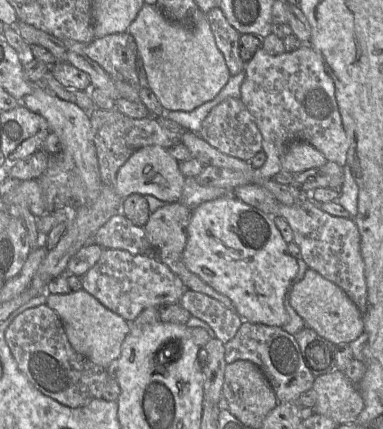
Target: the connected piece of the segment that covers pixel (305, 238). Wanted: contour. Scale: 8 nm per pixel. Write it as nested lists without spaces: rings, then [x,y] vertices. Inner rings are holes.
[[[303,193],[302,199],[294,205],[278,204],[277,215],[282,216],[291,226],[294,234],[294,242],[299,246],[301,258],[306,262],[308,267],[339,286],[364,316],[367,311],[367,283],[365,264],[361,254],[361,235],[355,220],[328,214],[313,201],[310,194],[307,197]]]

